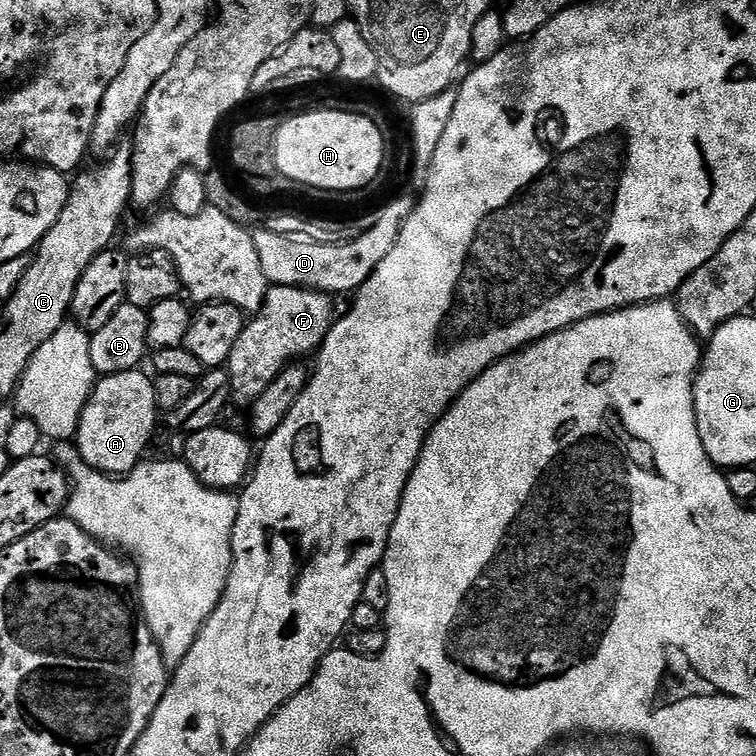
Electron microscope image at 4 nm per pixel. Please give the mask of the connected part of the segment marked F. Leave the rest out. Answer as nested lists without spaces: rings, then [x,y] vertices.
[[[271,285],[263,306],[245,323],[230,358],[226,371],[232,387],[231,399],[250,406],[282,374],[282,370],[293,362],[303,361],[320,351],[328,331],[338,319],[338,311],[332,305],[333,297],[326,292],[313,292],[311,288]]]

